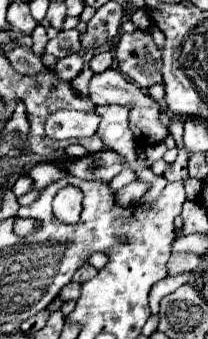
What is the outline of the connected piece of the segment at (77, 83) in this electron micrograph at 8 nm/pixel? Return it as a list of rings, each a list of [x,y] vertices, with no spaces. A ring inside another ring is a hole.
[[[94,50],[85,54],[82,71],[71,81],[72,90],[82,98],[89,100],[88,85],[94,73],[90,69],[89,62],[94,56]]]

